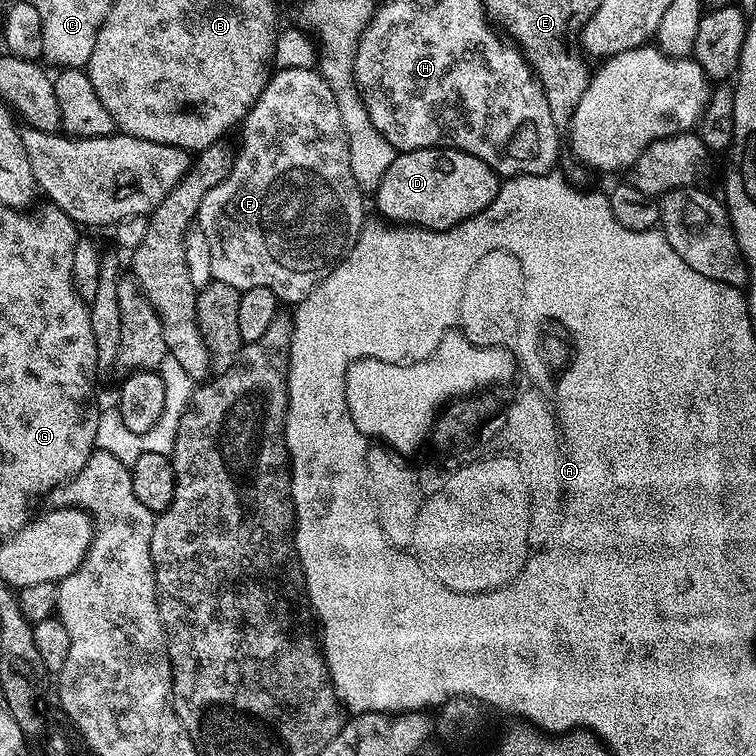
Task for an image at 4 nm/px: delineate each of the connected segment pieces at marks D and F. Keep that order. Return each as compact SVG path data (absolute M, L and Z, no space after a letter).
M423 148L399 153L390 162L381 184L374 191L374 197L376 197L377 210L385 216L383 219L393 225L445 232L448 228L469 220L474 214L486 212L488 207L496 202L496 195L501 186L501 177L497 176L490 166L486 166L482 158L474 158L474 154L466 154L457 148Z
M277 69L269 77L267 85L259 98L255 100L254 106L244 116L238 125L240 132L240 149L235 149L232 168L226 174L226 178L206 198L202 198L198 227L206 234L206 242L210 242L210 266L212 267L212 278L218 282L226 282L226 286L234 286L238 289L253 288L254 286L266 286L276 295L277 301L284 300L289 306L295 306L301 300L327 278L329 272L348 255L348 251L354 246L354 242L360 237L365 227L364 220L364 198L365 193L361 191L358 181L355 180L351 169L351 154L348 148L347 132L343 128L342 118L338 104L330 86L323 80L319 71L315 69Z

